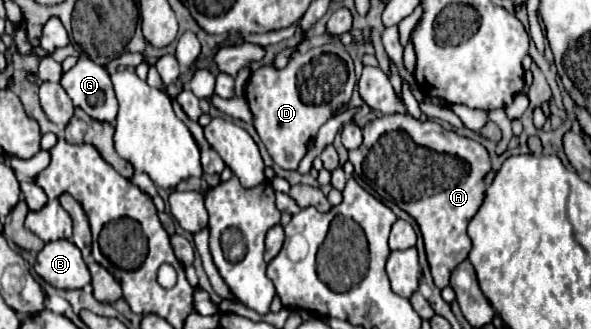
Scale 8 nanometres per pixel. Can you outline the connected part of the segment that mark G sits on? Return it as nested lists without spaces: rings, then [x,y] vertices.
[[[80,56],[76,66],[62,74],[60,84],[72,98],[74,106],[80,106],[90,118],[100,122],[116,120],[118,100],[104,66],[96,64],[88,56]]]

